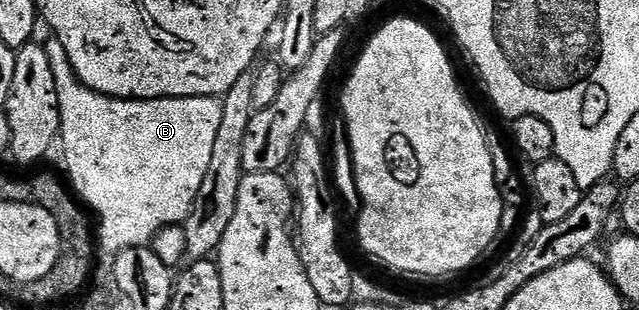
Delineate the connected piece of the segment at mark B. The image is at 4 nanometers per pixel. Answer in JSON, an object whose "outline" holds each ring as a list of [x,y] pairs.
{"outline":[[[58,43],[50,44],[44,49],[49,55],[57,89],[58,140],[61,145],[63,141],[63,161],[71,176],[70,188],[93,217],[95,212],[98,248],[118,255],[123,249],[146,246],[167,225],[182,225],[213,155],[213,139],[217,139],[217,127],[221,127],[222,100],[218,97],[158,97],[152,101],[122,101],[119,97],[106,97],[85,88],[69,64],[65,49]]]}

